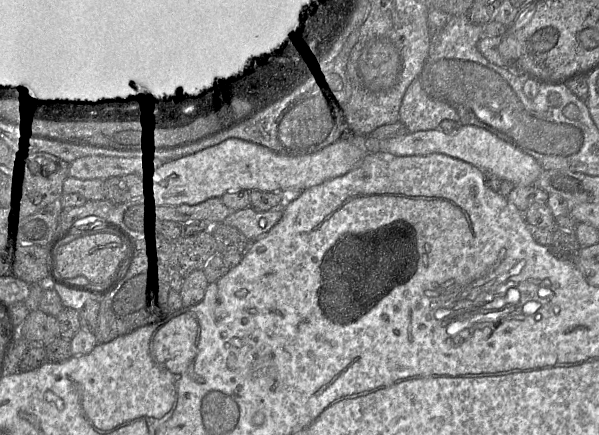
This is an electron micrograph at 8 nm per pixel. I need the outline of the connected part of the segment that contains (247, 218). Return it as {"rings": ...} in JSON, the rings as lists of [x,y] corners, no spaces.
{"rings":[[[249,206],[233,211],[225,223],[238,229],[249,241],[266,235],[282,218],[283,206],[268,211],[258,211]]]}

